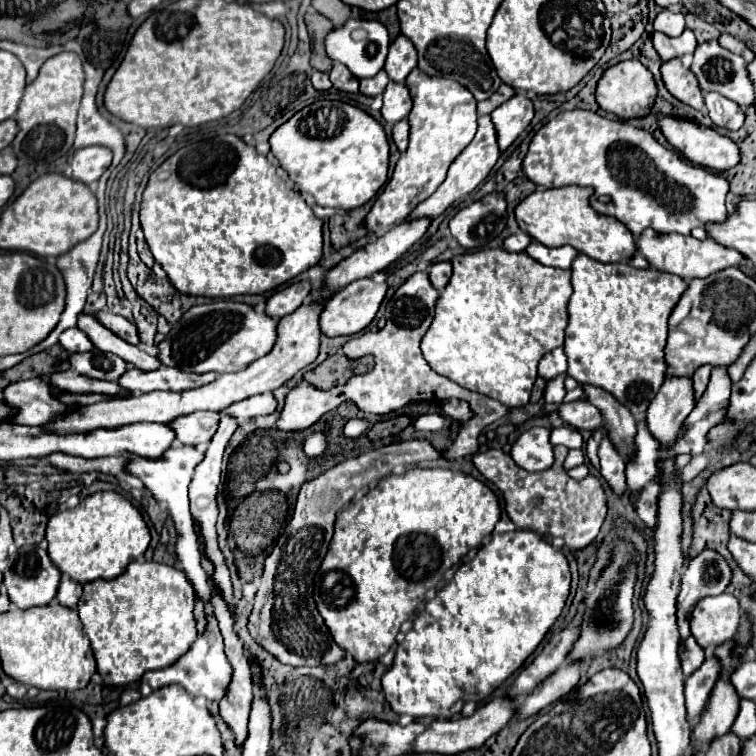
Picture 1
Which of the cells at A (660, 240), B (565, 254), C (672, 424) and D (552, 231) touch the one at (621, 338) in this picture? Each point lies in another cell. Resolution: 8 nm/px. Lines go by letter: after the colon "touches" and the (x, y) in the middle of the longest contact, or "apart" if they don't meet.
A: touches (669, 273)
B: touches (573, 261)
C: touches (654, 395)
D: touches (601, 261)

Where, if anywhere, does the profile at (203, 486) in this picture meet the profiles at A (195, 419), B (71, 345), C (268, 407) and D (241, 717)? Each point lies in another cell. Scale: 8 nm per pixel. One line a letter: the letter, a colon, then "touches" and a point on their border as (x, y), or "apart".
A: touches (215, 430)
B: apart
C: touches (231, 415)
D: touches (221, 594)

